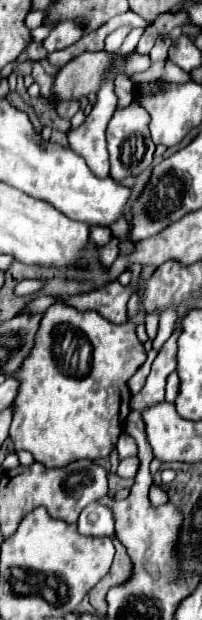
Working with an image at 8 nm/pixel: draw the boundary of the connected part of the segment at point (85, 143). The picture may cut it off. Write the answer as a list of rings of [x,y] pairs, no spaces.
[[[106,81],[98,91],[98,101],[92,107],[90,115],[84,119],[84,123],[78,129],[68,131],[70,149],[84,157],[86,165],[92,169],[96,177],[110,177],[106,127],[114,115],[114,109],[116,109],[114,83]]]

